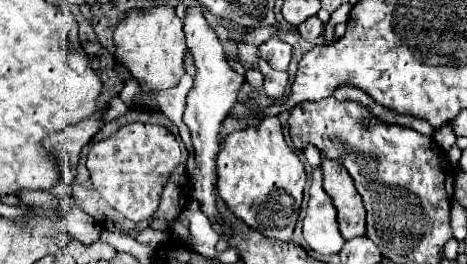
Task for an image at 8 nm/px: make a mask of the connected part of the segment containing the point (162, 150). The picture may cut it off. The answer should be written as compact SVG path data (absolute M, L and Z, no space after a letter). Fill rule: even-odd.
M132 123L112 137L94 143L86 167L98 193L124 217L138 223L152 217L158 209L160 191L174 167L180 163L180 153L180 143L170 129L152 123Z

